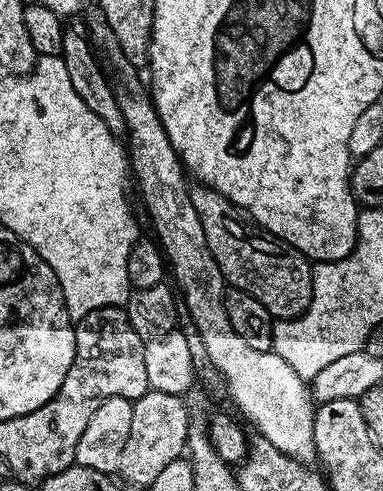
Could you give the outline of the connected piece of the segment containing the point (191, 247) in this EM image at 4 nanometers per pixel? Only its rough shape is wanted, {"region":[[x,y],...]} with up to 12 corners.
{"region":[[120,91],[134,187],[206,357],[255,434],[316,459],[314,403],[250,349],[151,102]]}

